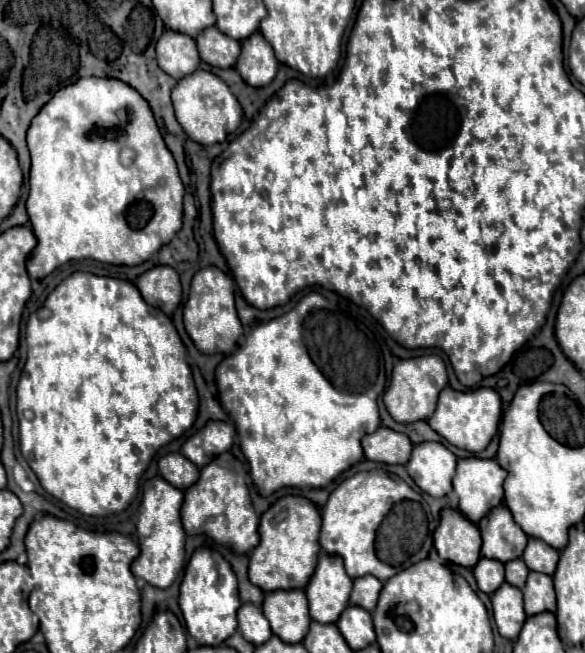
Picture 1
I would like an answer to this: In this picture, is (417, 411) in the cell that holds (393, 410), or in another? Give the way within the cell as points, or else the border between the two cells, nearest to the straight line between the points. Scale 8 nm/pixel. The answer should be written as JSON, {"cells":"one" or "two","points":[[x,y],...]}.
{"cells":"one","points":[[405,411]]}

